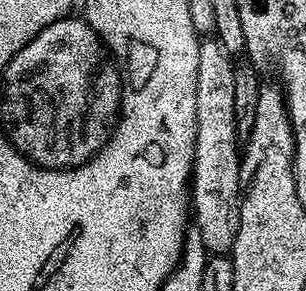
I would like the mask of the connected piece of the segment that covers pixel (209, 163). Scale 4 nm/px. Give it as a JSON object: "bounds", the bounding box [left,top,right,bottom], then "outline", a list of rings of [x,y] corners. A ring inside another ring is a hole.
{"bounds":[190,38,241,254],"outline":[[[204,38],[198,50],[198,114],[196,115],[196,149],[190,181],[190,208],[194,213],[194,226],[202,234],[204,249],[210,254],[231,253],[238,238],[240,221],[241,149],[236,138],[234,122],[233,57],[215,38]]]}

